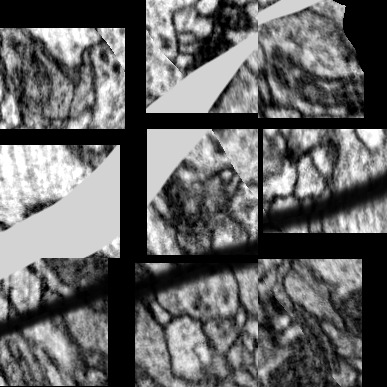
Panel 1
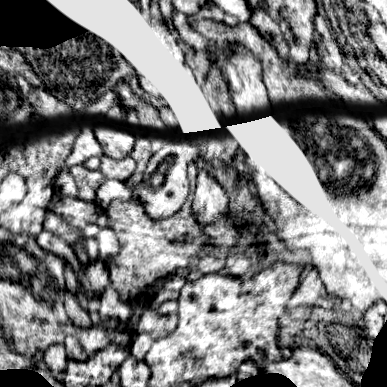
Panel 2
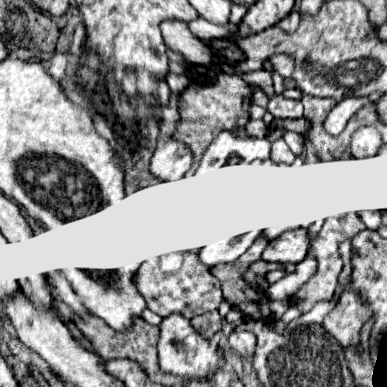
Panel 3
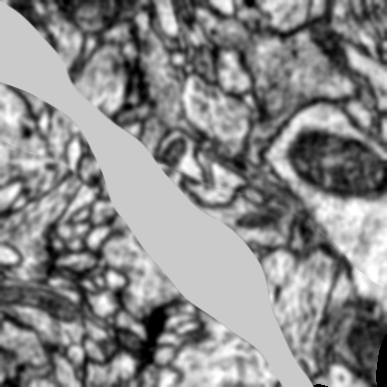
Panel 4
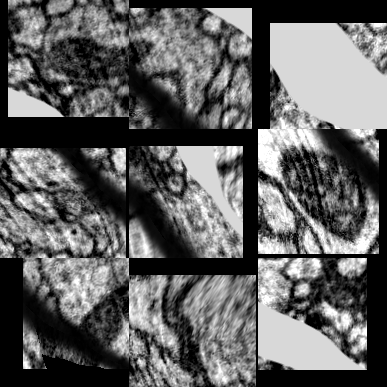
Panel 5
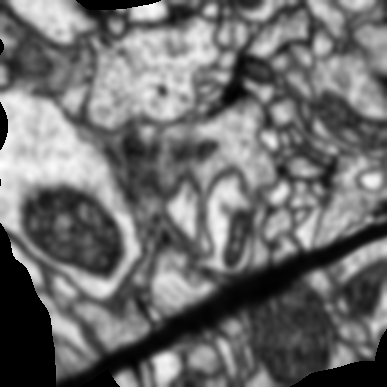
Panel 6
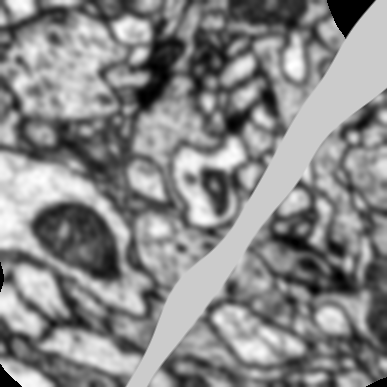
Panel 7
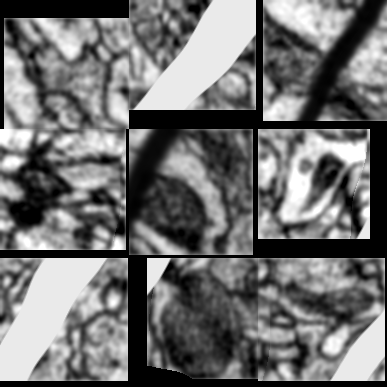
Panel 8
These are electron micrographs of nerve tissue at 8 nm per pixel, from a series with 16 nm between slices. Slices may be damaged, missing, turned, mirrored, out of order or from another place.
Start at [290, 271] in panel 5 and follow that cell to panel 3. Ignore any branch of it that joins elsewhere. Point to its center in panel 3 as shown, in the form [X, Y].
[211, 4]

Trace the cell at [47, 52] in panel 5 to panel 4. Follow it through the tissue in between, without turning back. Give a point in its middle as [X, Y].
[46, 310]

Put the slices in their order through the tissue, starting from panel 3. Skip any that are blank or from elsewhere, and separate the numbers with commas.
3, 8, 7, 1, 2, 6, 4, 5

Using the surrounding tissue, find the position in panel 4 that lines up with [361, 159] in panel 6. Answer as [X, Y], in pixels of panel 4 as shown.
[24, 276]

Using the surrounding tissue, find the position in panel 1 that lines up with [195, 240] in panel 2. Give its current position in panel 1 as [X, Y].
[237, 206]

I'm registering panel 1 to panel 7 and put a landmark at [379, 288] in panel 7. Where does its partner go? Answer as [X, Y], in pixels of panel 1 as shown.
[303, 352]

